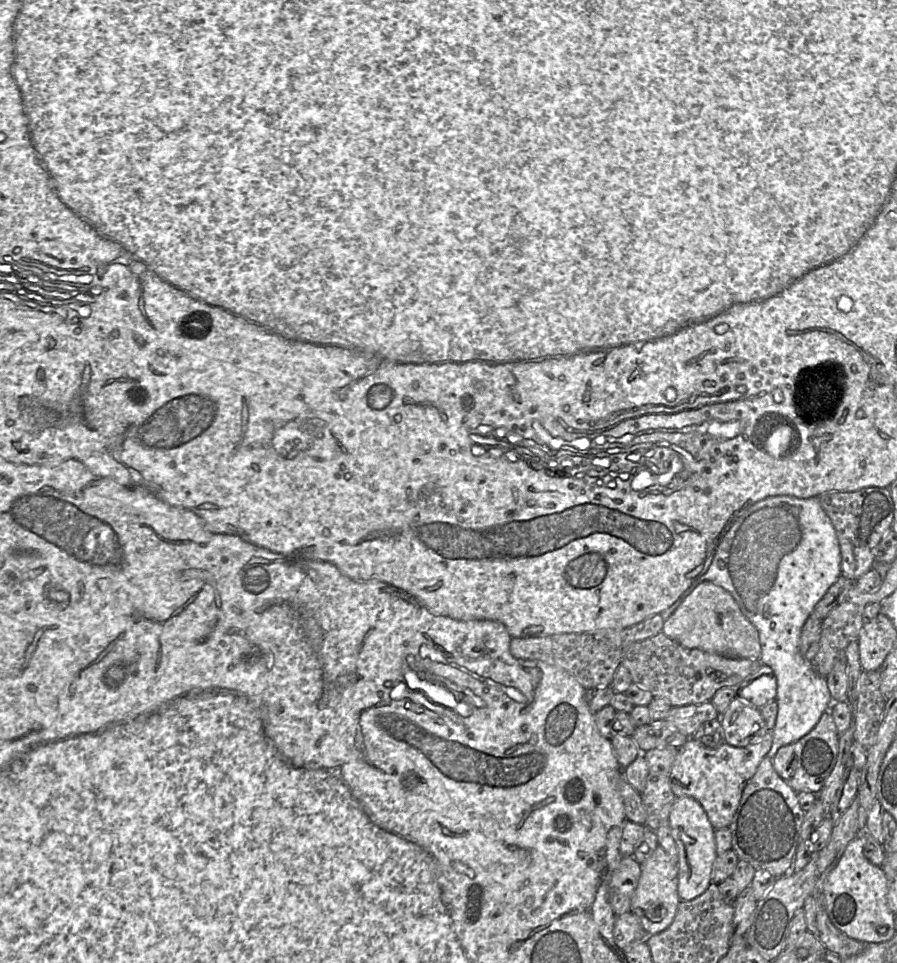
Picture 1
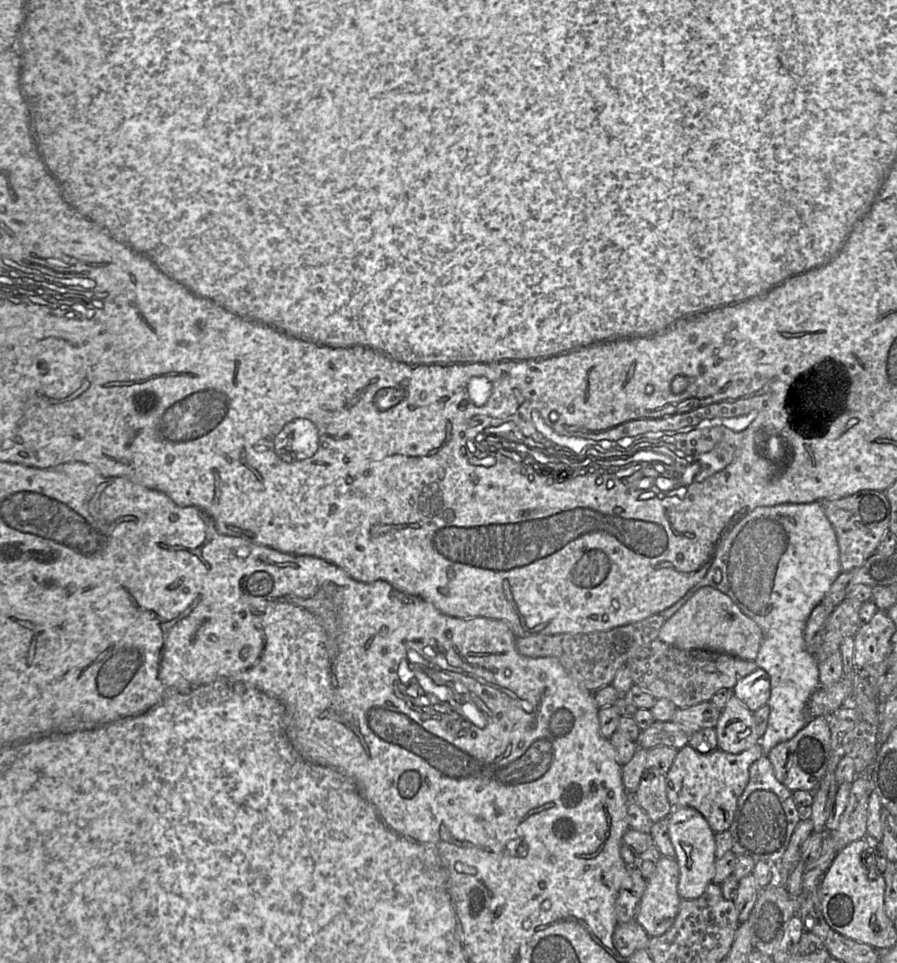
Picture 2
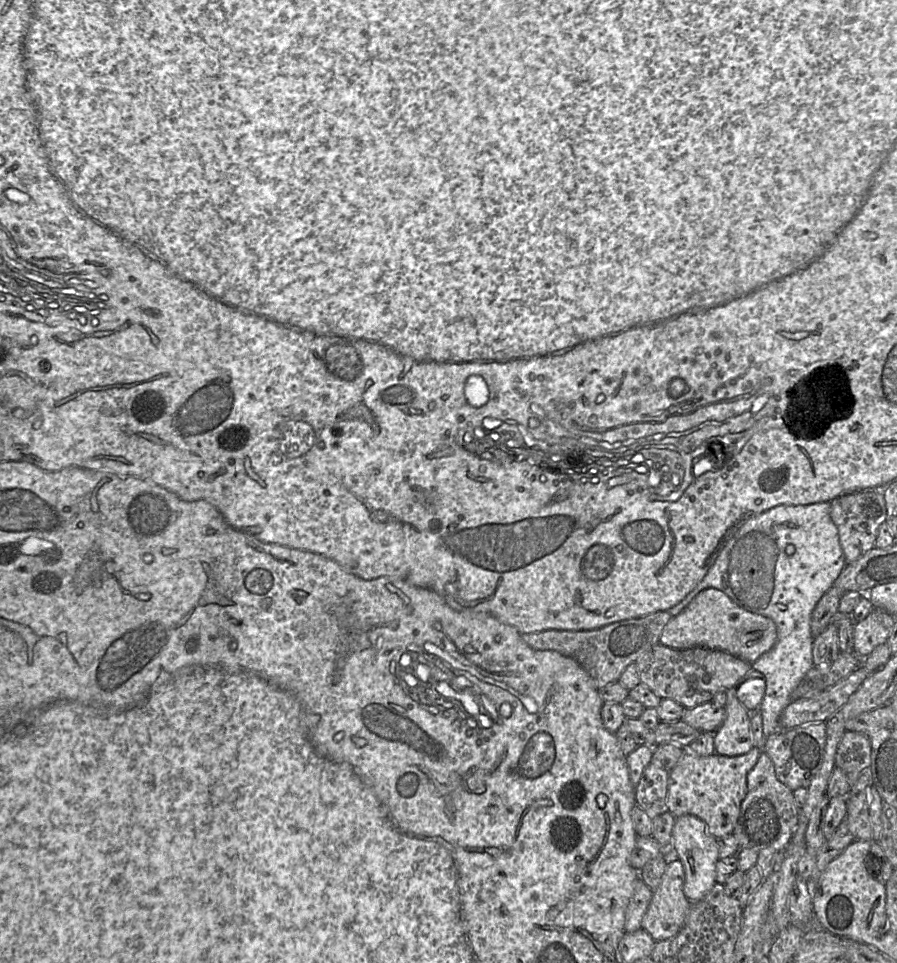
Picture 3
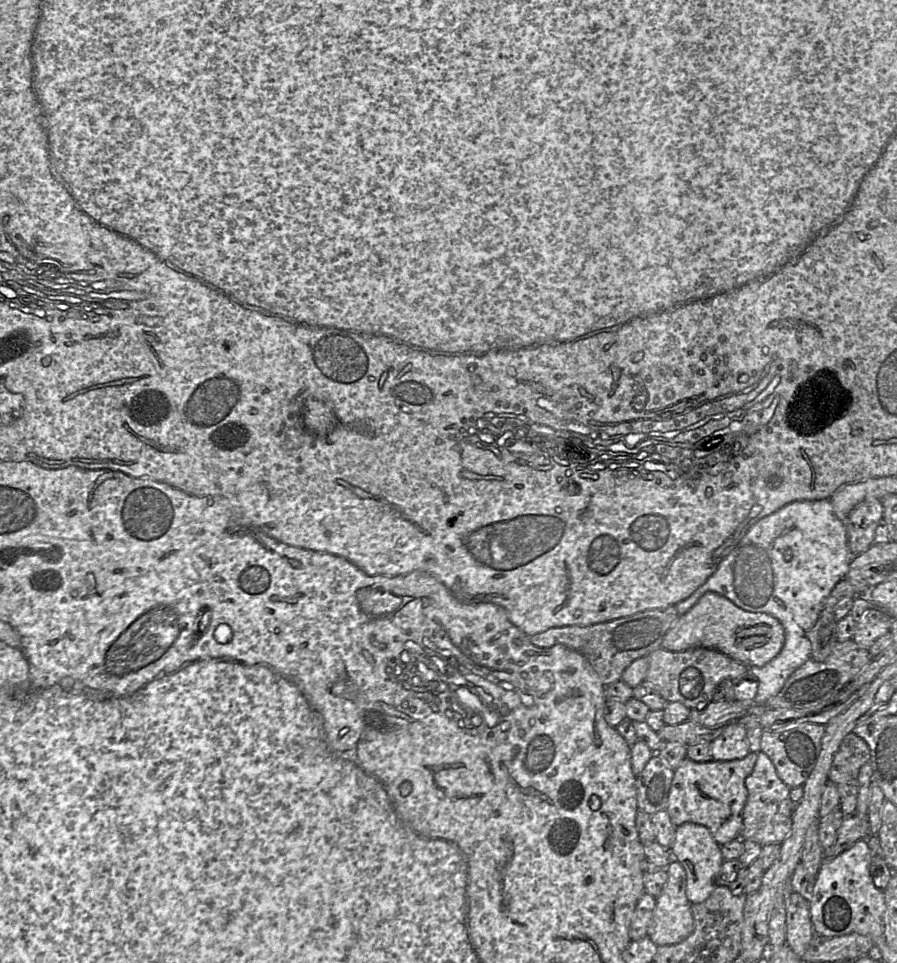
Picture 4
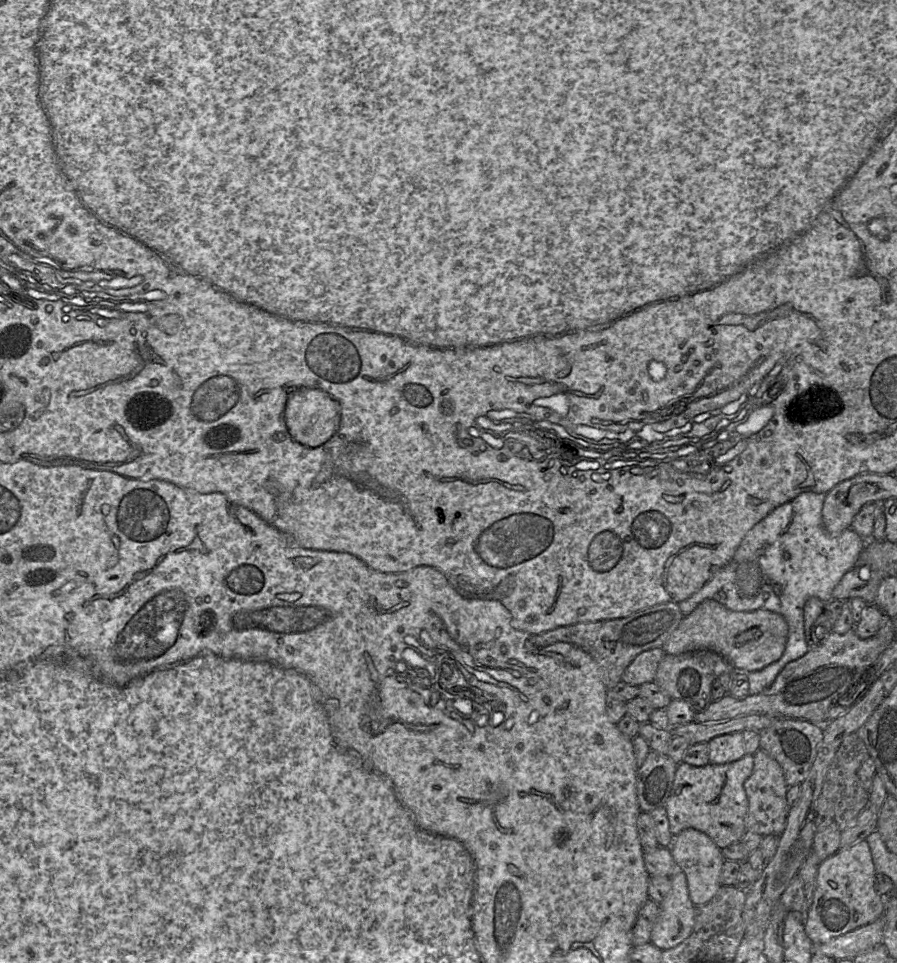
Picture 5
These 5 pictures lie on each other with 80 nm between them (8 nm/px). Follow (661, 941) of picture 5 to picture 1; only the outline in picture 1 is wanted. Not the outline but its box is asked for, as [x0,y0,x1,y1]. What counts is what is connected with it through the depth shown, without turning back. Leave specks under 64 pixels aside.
[630,845,681,935]

